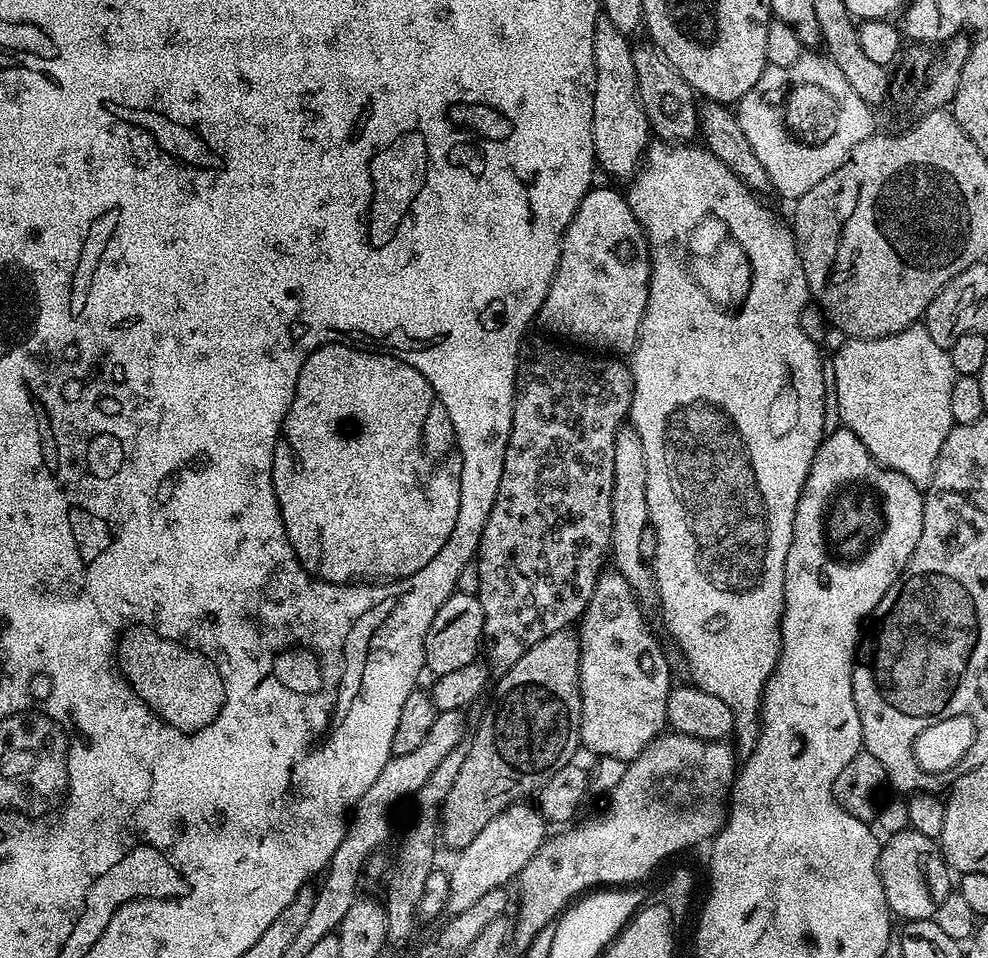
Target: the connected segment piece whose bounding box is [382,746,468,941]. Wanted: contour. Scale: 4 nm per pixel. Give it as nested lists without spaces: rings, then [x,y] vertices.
[[[461,746],[450,750],[446,758],[434,766],[434,774],[426,778],[426,786],[416,791],[414,803],[416,803],[416,817],[400,844],[400,853],[396,856],[396,869],[388,880],[388,893],[382,896],[384,910],[388,916],[388,934],[394,941],[408,940],[418,921],[418,909],[422,902],[422,890],[426,890],[426,878],[437,867],[436,844],[438,829],[440,827],[440,809],[444,807],[446,794],[450,794],[450,786],[454,786],[454,778],[458,778],[458,770],[462,770],[462,762],[466,762],[467,747]]]

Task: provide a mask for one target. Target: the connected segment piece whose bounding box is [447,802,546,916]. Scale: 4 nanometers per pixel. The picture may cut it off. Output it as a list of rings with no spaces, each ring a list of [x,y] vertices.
[[[528,802],[514,803],[502,810],[498,818],[486,822],[478,838],[474,838],[470,846],[459,849],[457,856],[460,857],[450,867],[447,911],[453,916],[462,914],[462,910],[470,910],[470,906],[474,906],[482,894],[490,894],[490,890],[505,887],[509,883],[507,880],[515,881],[526,862],[530,862],[530,858],[534,858],[534,854],[544,845],[544,828],[546,821],[540,815],[539,808]]]

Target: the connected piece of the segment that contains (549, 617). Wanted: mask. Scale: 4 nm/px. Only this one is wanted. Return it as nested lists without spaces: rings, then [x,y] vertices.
[[[533,335],[527,339],[520,353],[520,365],[516,368],[516,397],[514,398],[514,418],[510,426],[510,442],[506,446],[506,458],[502,466],[502,482],[498,482],[498,494],[494,498],[494,506],[486,518],[486,526],[480,535],[480,546],[474,557],[476,568],[476,584],[482,614],[484,615],[483,655],[489,665],[497,664],[500,670],[507,670],[530,646],[542,642],[542,638],[550,638],[550,634],[565,631],[575,625],[584,615],[584,605],[590,602],[594,594],[594,586],[606,564],[612,546],[612,491],[614,490],[614,442],[620,428],[625,427],[632,411],[632,395],[634,382],[632,370],[623,359],[611,355],[589,354],[584,350],[571,352],[568,348],[559,348],[556,344],[548,344],[547,337]]]

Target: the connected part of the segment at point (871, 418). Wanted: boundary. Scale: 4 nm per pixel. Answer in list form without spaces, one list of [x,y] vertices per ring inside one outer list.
[[[917,322],[908,327],[905,333],[896,333],[884,336],[881,339],[854,339],[847,337],[843,341],[845,344],[833,354],[832,364],[830,360],[830,384],[831,387],[832,384],[836,387],[836,408],[840,411],[839,423],[843,427],[849,428],[860,439],[862,446],[866,446],[866,450],[870,450],[870,454],[883,468],[889,468],[906,478],[910,478],[910,482],[914,482],[917,488],[921,490],[927,489],[928,485],[931,484],[934,466],[938,458],[938,450],[942,450],[942,442],[946,442],[946,434],[950,434],[950,430],[954,427],[952,415],[950,414],[950,390],[954,390],[954,382],[957,377],[954,366],[950,362],[950,354],[947,348],[938,346],[938,342],[934,342],[927,334],[928,331],[924,324]]]

